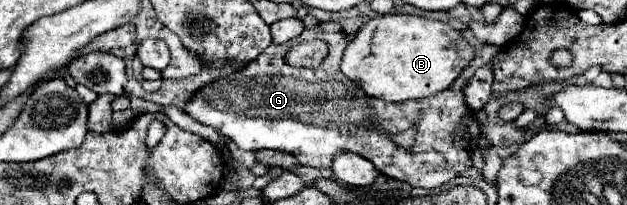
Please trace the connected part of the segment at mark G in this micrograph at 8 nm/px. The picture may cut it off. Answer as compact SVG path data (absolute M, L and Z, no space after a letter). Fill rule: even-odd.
M336 21L318 23L312 29L304 29L302 37L298 37L292 43L286 43L286 45L272 43L254 63L236 71L236 77L228 75L224 79L218 79L218 81L206 85L204 89L200 89L194 95L194 99L190 99L190 103L186 105L186 113L192 119L196 119L204 125L210 125L218 133L230 137L240 149L246 149L246 151L260 151L260 149L286 151L286 153L292 153L302 165L316 167L316 169L330 167L332 159L338 153L352 151L352 153L358 153L358 155L370 159L380 173L384 173L392 179L406 181L412 187L436 189L436 187L452 181L456 175L464 175L472 167L468 145L456 133L456 127L460 125L460 121L472 113L462 91L446 89L442 93L436 93L434 97L424 97L422 101L406 101L406 103L384 103L374 97L366 99L366 95L360 91L360 87L354 81L346 79L346 75L342 75L342 71L340 71L340 61L342 61L346 45L348 45L348 37L342 31L340 23L336 23ZM302 39L326 39L328 41L330 53L320 67L296 69L296 67L290 67L284 63L286 49L292 47L292 43L300 43ZM412 125L416 127L416 143L414 143L414 151L406 151L406 149L398 147L390 139L390 135L402 133L402 131L410 129Z

